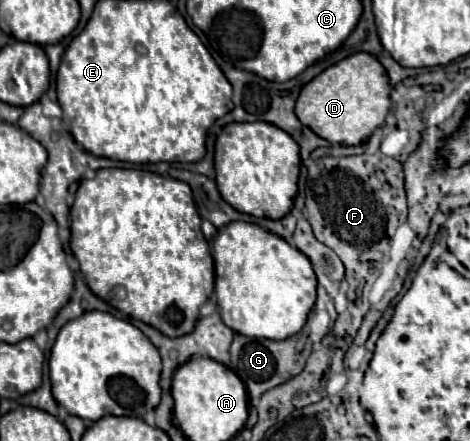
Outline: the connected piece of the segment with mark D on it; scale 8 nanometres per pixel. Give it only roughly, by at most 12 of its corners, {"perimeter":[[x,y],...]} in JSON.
{"perimeter":[[357,52],[307,82],[295,114],[317,136],[361,144],[391,84]]}

